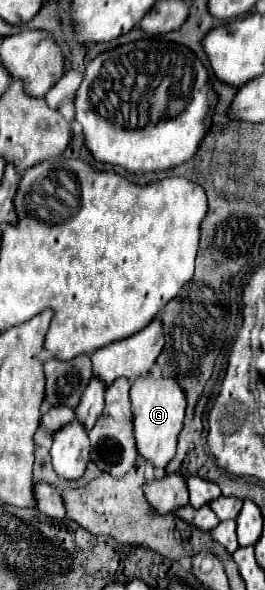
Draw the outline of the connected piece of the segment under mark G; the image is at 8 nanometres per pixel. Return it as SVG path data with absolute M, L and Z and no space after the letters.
M151 374L139 376L131 386L131 410L137 450L143 458L151 460L157 468L165 468L175 456L179 432L183 430L187 398L185 390L175 378L153 378Z

